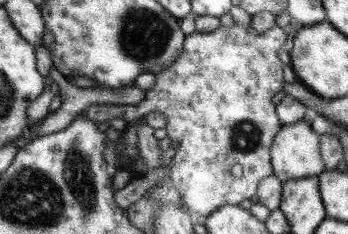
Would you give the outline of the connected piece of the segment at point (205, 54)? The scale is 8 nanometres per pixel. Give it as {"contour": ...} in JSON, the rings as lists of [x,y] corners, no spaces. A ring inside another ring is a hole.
{"contour":[[[274,25],[262,33],[256,33],[252,27],[219,26],[211,33],[192,32],[186,37],[182,53],[167,69],[155,76],[155,83],[145,90],[144,99],[136,105],[92,104],[80,113],[94,123],[110,121],[120,117],[125,122],[143,118],[148,111],[160,111],[166,119],[166,134],[169,140],[176,141],[175,153],[168,170],[172,187],[178,191],[180,201],[186,209],[196,211],[206,218],[218,207],[237,206],[242,199],[248,199],[258,189],[258,184],[273,173],[270,163],[270,146],[280,131],[279,119],[270,103],[272,95],[282,89],[282,63],[276,53],[286,41],[286,33]],[[240,165],[240,175],[232,174],[232,167]]]}

